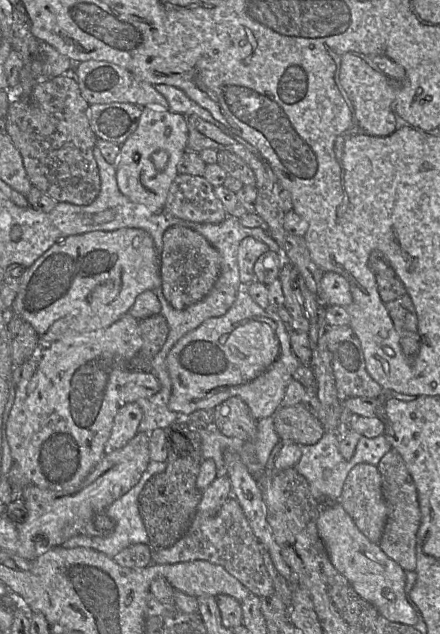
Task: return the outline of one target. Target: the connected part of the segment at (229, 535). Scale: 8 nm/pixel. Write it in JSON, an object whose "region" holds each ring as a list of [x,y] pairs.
{"region":[[[230,496],[213,516],[203,516],[197,511],[186,533],[174,545],[151,551],[151,563],[155,564],[194,560],[206,560],[221,565],[259,598],[276,594],[273,581],[264,563],[261,543],[254,534],[241,505],[233,496]]]}

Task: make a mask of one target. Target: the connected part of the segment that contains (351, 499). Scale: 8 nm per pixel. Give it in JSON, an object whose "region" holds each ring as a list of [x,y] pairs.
{"region":[[[359,463],[349,473],[340,503],[358,529],[373,543],[379,544],[387,520],[382,492],[382,477],[376,465]]]}

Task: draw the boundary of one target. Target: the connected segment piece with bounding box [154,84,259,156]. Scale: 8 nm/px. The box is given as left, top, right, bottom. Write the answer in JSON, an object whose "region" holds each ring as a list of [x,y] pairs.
{"region":[[[157,84],[154,85],[154,87],[160,94],[162,94],[166,98],[169,104],[170,111],[183,114],[186,117],[189,115],[196,115],[201,119],[214,124],[222,132],[229,135],[230,137],[238,141],[240,144],[245,146],[254,155],[256,154],[257,156],[259,156],[259,151],[257,150],[257,148],[255,148],[249,142],[247,142],[246,140],[235,134],[233,131],[228,129],[221,122],[216,120],[208,110],[201,107],[195,101],[190,99],[181,89],[166,84]]]}

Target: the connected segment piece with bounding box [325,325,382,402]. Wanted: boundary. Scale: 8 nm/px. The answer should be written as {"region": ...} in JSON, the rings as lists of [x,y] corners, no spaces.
{"region":[[[328,327],[325,338],[339,399],[378,398],[382,388],[369,375],[360,340],[352,328]]]}

